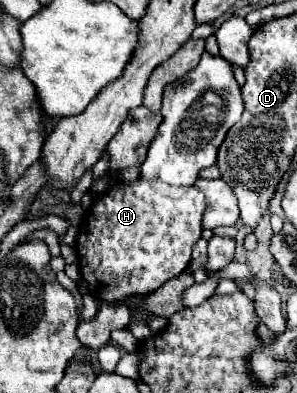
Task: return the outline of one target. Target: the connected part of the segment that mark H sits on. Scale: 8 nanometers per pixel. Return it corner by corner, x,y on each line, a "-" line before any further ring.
138,179
132,185
116,185
104,197
100,197
90,213
84,217
80,235
76,241
76,253
80,261
82,277
90,283
90,295
102,301
122,301
134,295
150,295
164,281
180,275
192,255
194,243
202,233
202,213
206,199
194,187
170,187
162,181

